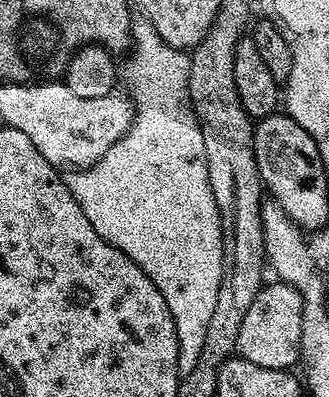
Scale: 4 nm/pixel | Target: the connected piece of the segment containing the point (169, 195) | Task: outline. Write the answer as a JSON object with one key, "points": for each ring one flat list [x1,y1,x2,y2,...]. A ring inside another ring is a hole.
{"points":[[142,16,136,17,131,23,131,41,129,47,131,59,127,62,128,91,126,90,135,107,135,120,131,123,131,130,124,138,117,140,117,144,113,144,113,148,109,148,109,152,105,152,105,156,101,156,101,160,97,160,94,166,72,169,66,175,65,181,69,192,73,192,73,200,77,200,77,204,81,204,81,212,85,212,85,217,89,219,89,224,93,224,97,236,101,236,109,244,113,244,113,248,125,252,125,256,129,256,129,260,138,264,145,272,145,276,149,276,149,280,153,280,153,284,157,284,157,292,161,292,161,296,165,296,165,304,169,304,169,312,173,312,173,320,179,337,179,373,186,376,193,372,193,368,197,368,197,360,201,360,201,348,205,348,205,328,209,328,213,307,217,305,217,290,223,283,223,225,217,208,217,200,213,200,213,188,209,188,205,140,201,136,199,121,191,107,191,97,189,96,191,59,184,51,165,44,165,40,161,40,157,28,153,28,153,24]]}

